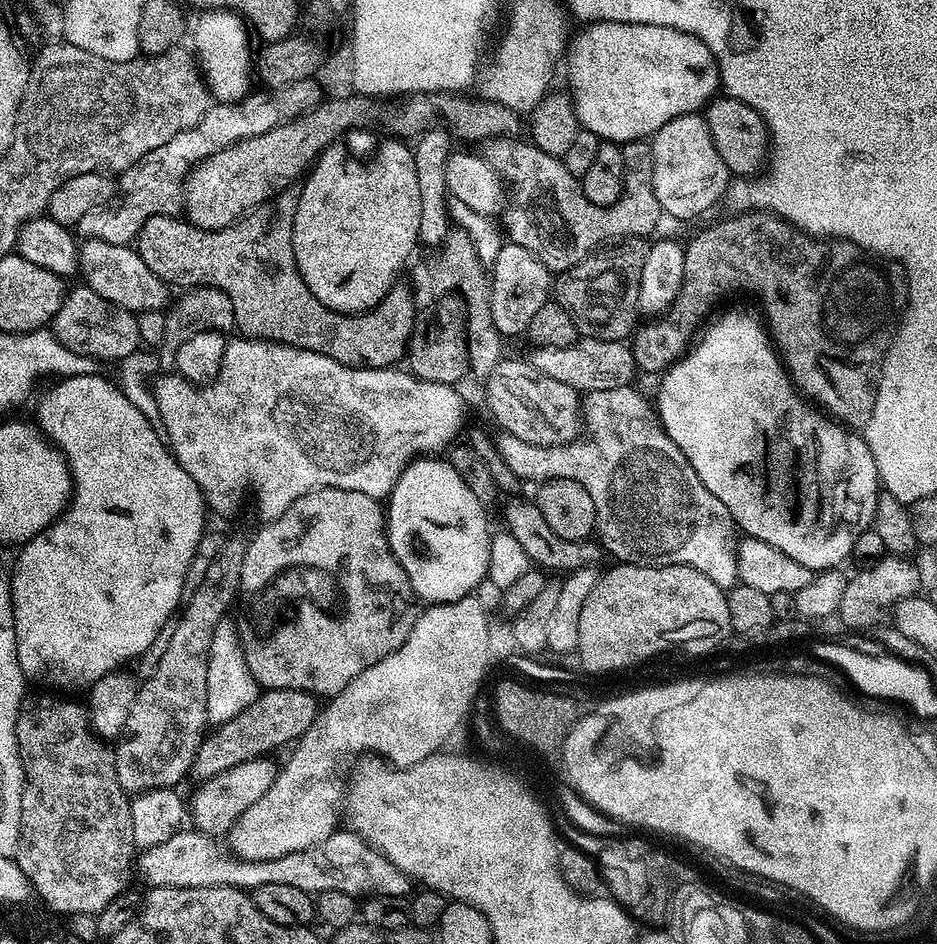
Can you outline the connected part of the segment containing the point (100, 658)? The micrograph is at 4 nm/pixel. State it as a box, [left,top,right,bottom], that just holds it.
[10,374,206,694]

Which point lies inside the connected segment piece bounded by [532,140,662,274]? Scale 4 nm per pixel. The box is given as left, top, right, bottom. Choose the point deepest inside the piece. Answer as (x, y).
(637, 212)

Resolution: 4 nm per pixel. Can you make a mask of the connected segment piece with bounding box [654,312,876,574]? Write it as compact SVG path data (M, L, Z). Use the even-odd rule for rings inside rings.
M724 312L704 333L696 345L689 347L679 358L672 361L664 369L659 377L660 389L654 396L654 409L659 417L660 425L666 434L686 454L690 466L698 474L702 486L730 510L730 514L736 519L736 527L745 537L761 540L794 558L802 566L806 566L814 574L825 570L835 569L840 566L844 559L848 560L852 555L852 547L855 540L864 531L872 528L872 517L874 515L874 495L872 496L872 480L874 484L874 473L876 463L870 446L864 440L859 431L853 430L840 423L831 415L825 414L819 407L813 406L798 391L788 375L785 365L782 363L773 343L771 335L766 331L765 325L760 324L748 312Z

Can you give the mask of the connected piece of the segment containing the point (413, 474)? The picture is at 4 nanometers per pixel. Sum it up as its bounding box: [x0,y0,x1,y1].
[386,458,493,605]

